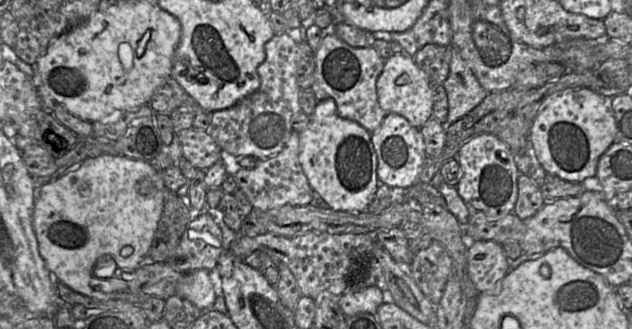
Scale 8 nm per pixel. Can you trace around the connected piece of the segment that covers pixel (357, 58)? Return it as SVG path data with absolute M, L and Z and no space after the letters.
M326 31L315 53L315 62L311 90L316 99L334 99L340 117L359 123L372 134L386 115L379 105L376 92L376 82L384 68L385 60L372 46L355 48L341 40L333 31Z

